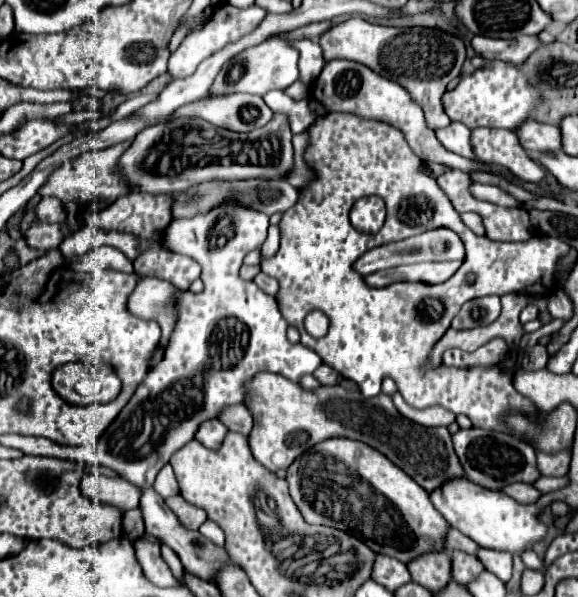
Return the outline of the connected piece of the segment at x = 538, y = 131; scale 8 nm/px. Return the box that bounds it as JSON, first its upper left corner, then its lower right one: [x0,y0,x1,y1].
[518,121,562,153]

